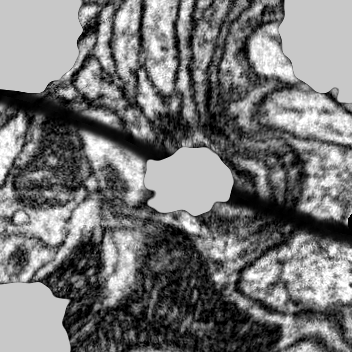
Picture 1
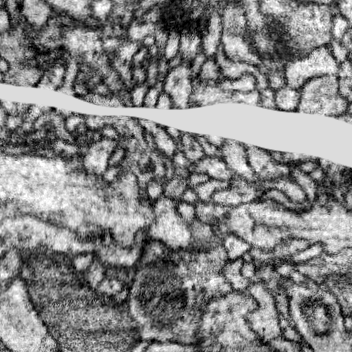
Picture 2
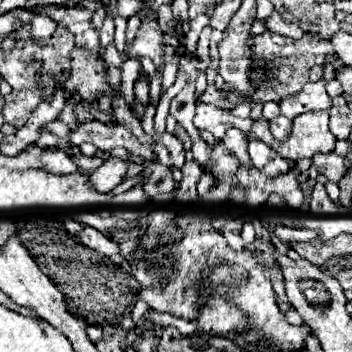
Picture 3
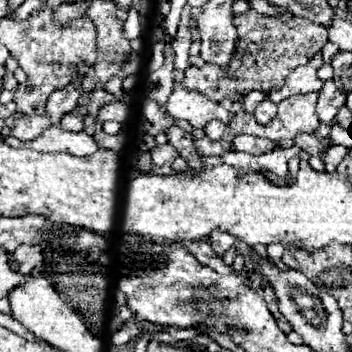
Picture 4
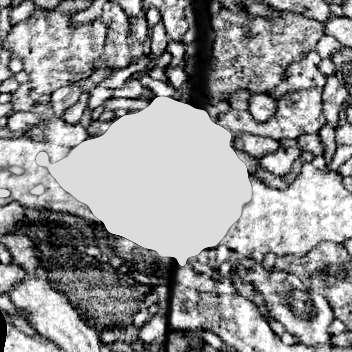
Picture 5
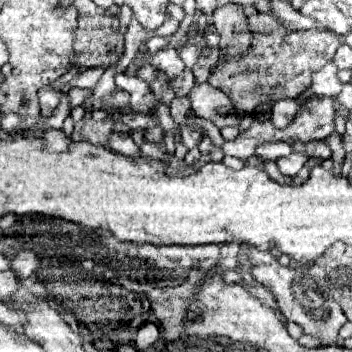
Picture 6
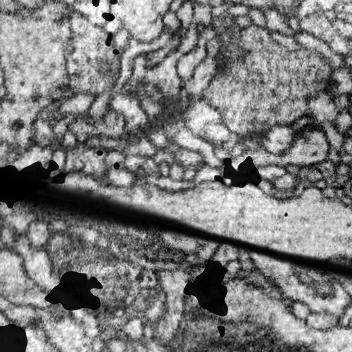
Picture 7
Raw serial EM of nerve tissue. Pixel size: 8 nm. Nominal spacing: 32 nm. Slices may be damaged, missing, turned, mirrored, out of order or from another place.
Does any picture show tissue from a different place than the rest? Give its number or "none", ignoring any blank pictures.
1

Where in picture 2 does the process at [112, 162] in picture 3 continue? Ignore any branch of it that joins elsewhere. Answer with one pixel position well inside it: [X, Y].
[96, 159]

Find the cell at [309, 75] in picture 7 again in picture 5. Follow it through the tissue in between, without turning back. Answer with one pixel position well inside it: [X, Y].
[249, 48]

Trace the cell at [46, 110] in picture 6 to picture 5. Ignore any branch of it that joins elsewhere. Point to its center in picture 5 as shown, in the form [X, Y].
[64, 98]

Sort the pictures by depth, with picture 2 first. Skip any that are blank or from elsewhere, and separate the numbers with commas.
2, 3, 4, 5, 6, 7

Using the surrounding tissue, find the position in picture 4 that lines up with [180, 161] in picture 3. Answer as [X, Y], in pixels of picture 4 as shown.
[148, 139]

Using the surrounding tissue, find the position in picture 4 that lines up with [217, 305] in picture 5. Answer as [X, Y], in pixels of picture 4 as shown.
[222, 303]

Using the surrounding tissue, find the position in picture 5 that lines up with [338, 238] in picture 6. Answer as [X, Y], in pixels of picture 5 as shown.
[322, 236]

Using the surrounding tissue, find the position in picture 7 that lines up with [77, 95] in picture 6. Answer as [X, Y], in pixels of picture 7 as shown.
[70, 120]

